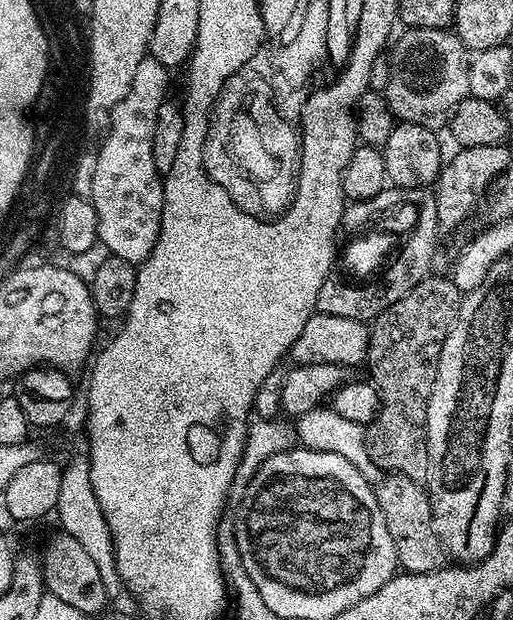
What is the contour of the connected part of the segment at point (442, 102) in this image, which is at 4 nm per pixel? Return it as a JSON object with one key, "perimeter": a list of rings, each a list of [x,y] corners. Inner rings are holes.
{"perimeter":[[[406,28],[388,52],[390,73],[386,101],[395,121],[442,130],[461,100],[470,95],[470,56],[457,32],[444,28]]]}

